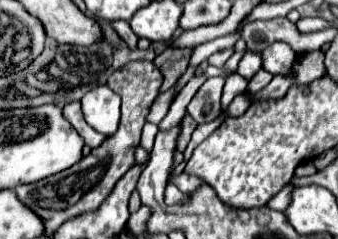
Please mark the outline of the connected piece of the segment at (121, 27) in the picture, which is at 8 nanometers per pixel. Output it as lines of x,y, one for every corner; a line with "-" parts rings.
117,20
117,22
111,22
111,26
117,30
117,34
127,42
129,48
137,48
137,34
131,30
131,26
125,22
125,20

